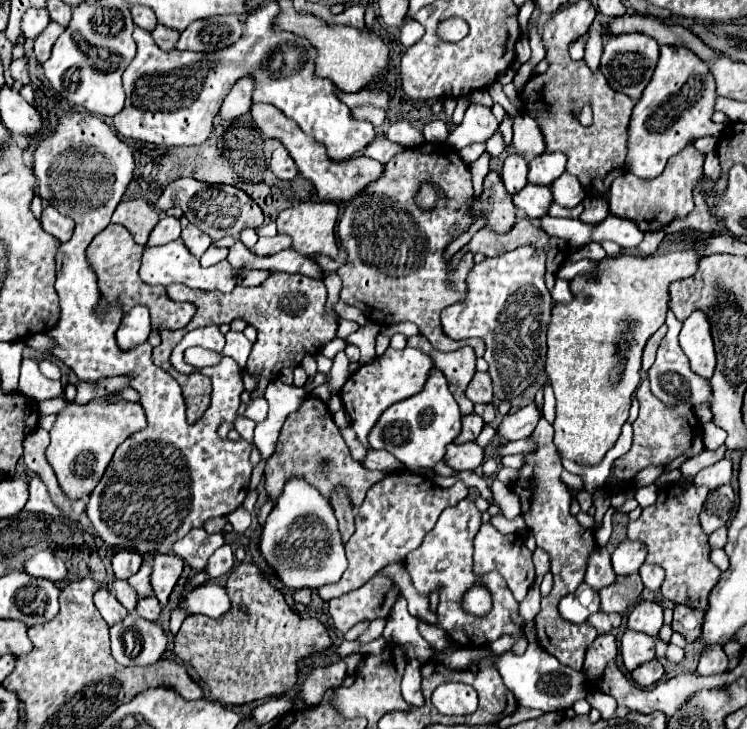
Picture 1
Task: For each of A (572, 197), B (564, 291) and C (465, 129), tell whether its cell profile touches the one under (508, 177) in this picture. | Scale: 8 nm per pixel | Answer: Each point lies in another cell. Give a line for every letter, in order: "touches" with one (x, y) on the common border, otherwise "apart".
A: apart
B: apart
C: apart

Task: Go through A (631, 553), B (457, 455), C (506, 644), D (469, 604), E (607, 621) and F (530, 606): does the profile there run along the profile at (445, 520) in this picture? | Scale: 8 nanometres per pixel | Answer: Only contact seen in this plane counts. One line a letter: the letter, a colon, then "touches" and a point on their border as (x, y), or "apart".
A: apart
B: apart
C: touches (502, 635)
D: touches (490, 600)
E: apart
F: touches (519, 613)

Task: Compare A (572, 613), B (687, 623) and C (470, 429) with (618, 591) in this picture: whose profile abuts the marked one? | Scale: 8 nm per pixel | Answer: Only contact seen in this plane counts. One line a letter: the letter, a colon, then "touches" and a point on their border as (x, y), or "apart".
A: touches (599, 599)
B: apart
C: apart

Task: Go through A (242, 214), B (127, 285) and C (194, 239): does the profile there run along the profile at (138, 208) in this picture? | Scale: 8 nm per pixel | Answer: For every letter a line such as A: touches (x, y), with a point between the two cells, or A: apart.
A: touches (158, 209)
B: touches (129, 232)
C: apart

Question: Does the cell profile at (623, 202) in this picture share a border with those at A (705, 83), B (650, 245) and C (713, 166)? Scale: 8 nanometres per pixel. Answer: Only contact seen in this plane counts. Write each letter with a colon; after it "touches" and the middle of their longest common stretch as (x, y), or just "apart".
A: touches (665, 166)
B: touches (653, 231)
C: touches (703, 164)

